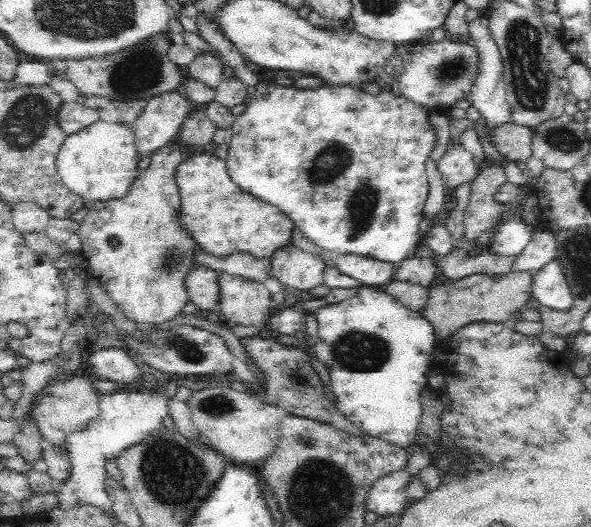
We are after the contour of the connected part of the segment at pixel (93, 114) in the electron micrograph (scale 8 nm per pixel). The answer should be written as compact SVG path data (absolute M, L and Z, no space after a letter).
M81 99L65 102L59 109L59 127L68 136L81 131L81 129L87 129L89 125L93 125L99 119L101 119L99 109L87 107Z

